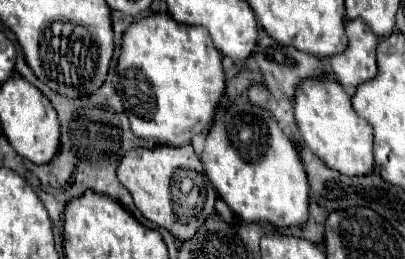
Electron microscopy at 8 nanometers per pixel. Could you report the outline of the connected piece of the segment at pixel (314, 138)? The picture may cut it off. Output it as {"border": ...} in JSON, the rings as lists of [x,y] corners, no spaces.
{"border":[[[305,80],[295,96],[295,120],[305,144],[329,168],[343,174],[367,174],[373,170],[373,128],[357,116],[349,94],[335,80]]]}

